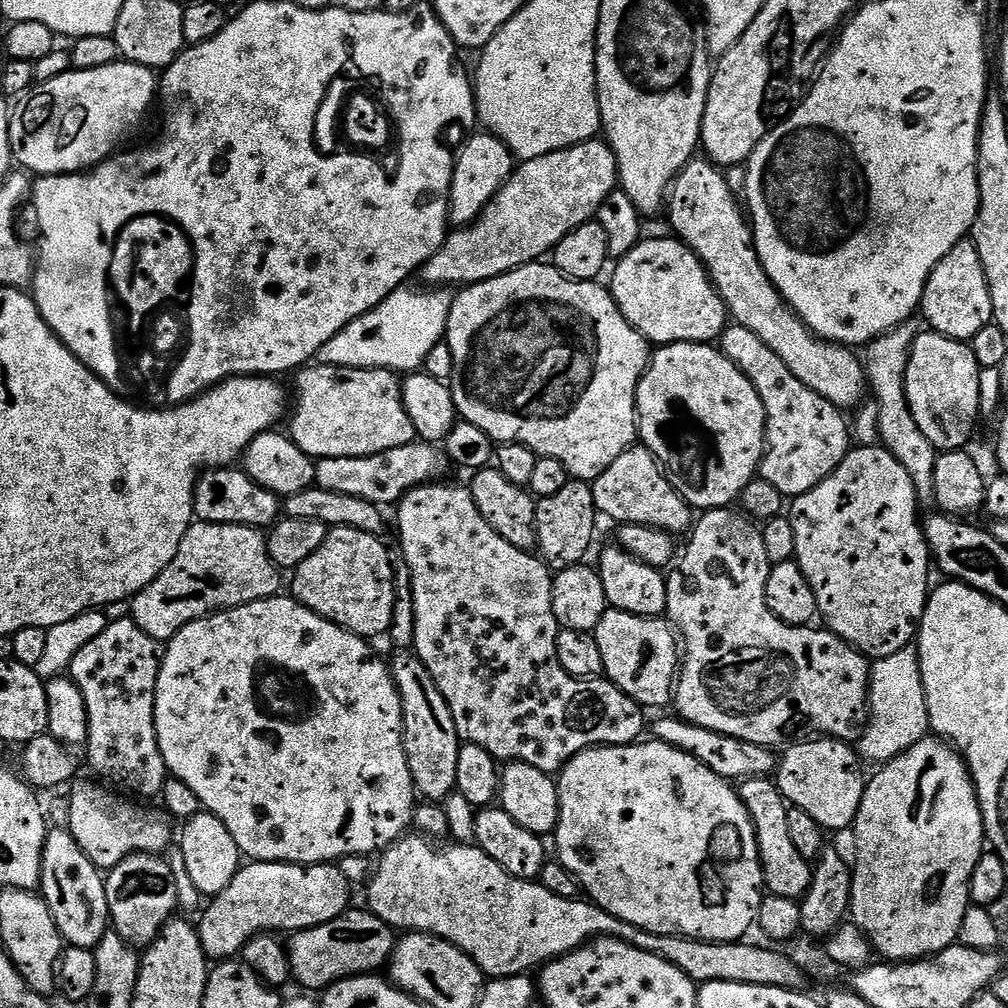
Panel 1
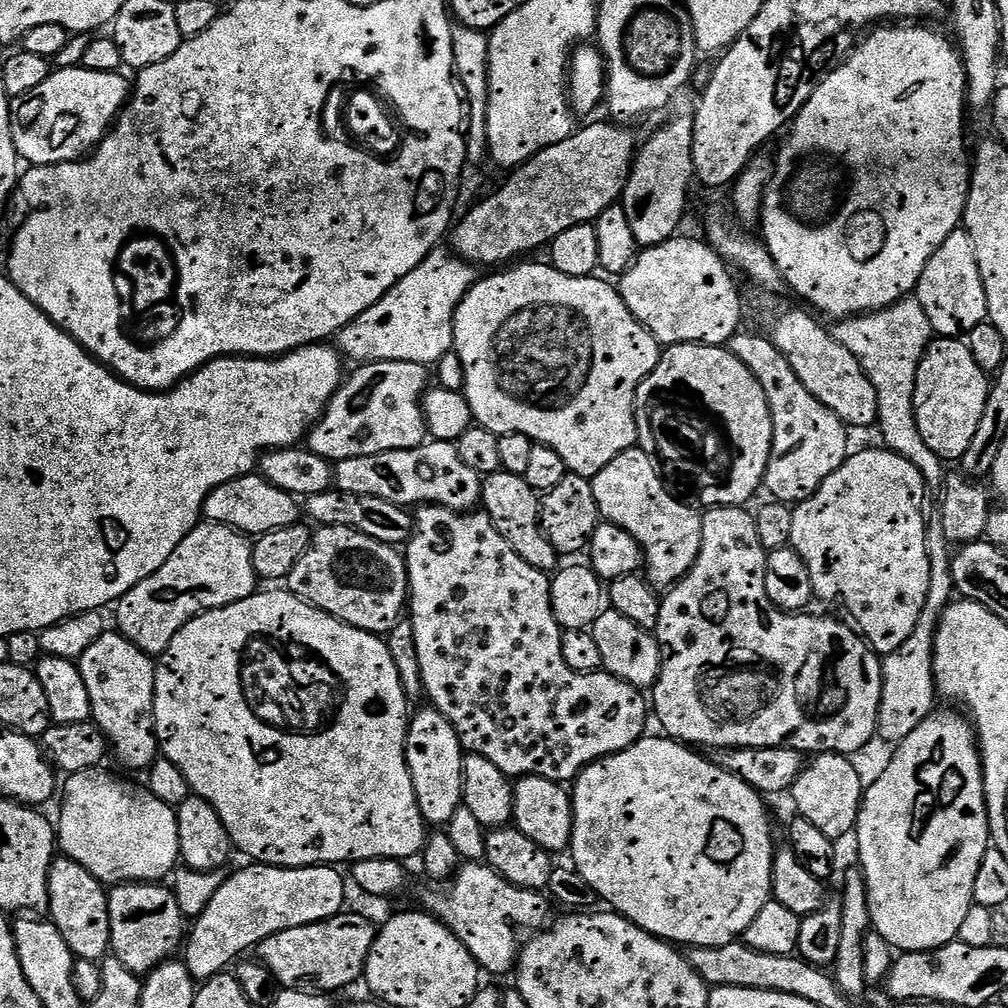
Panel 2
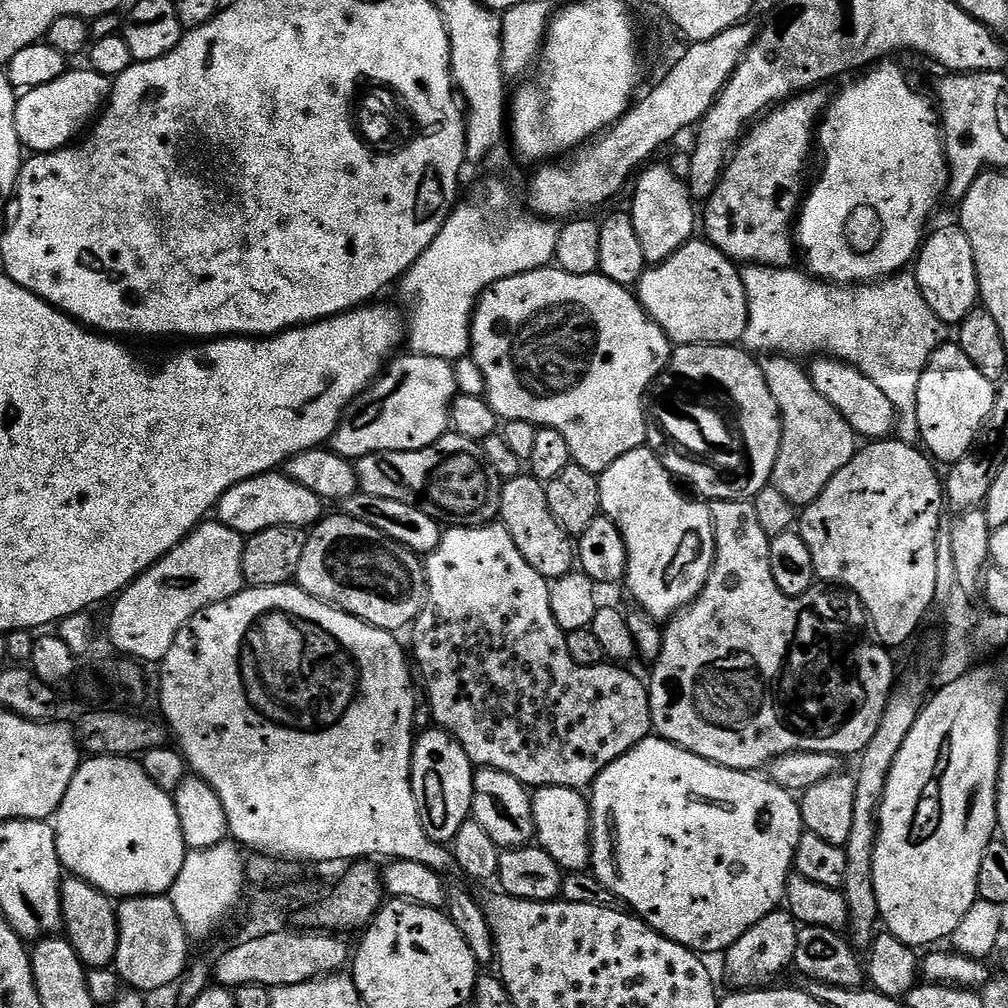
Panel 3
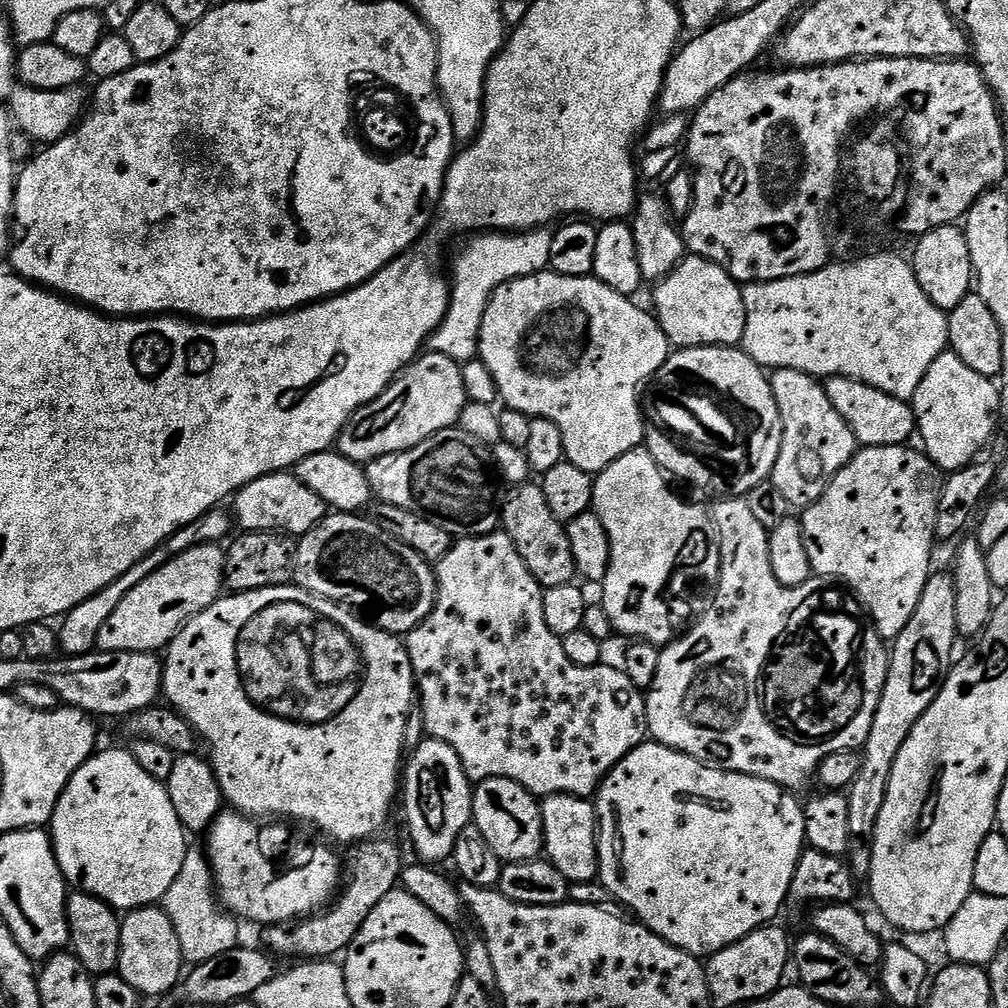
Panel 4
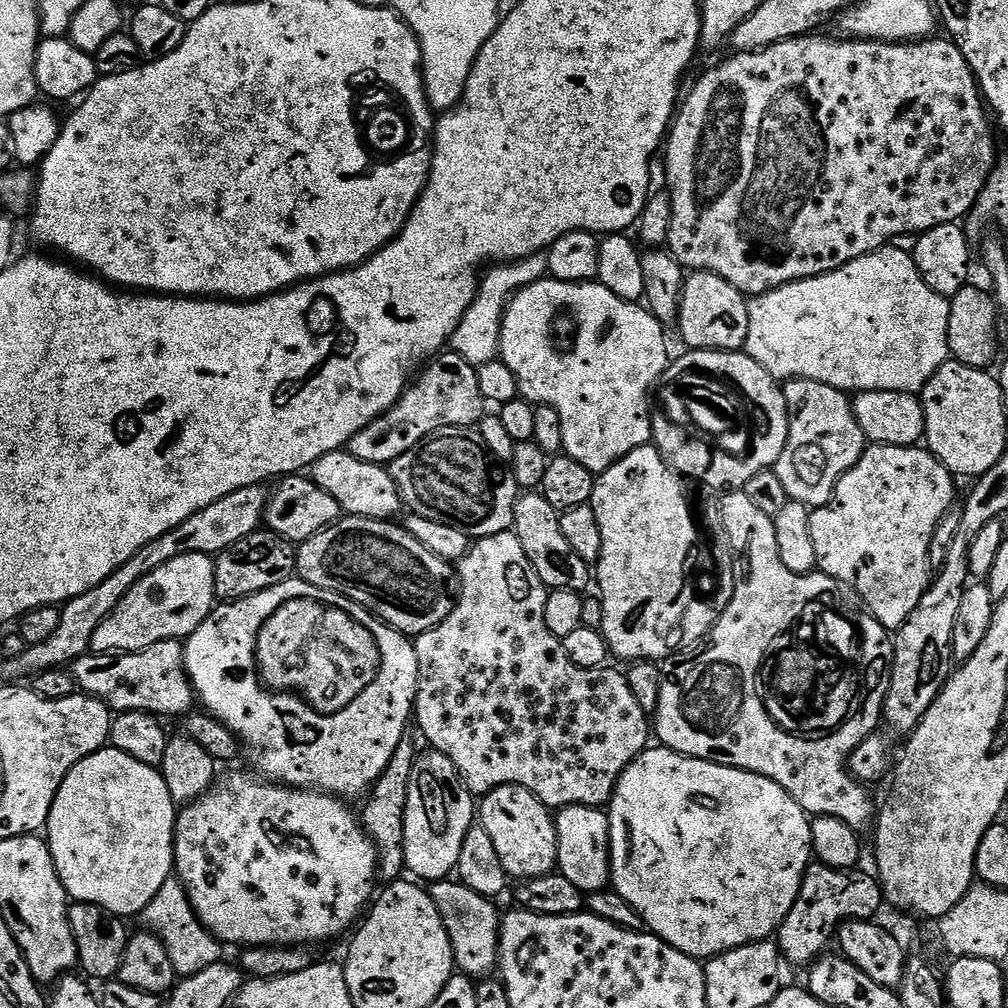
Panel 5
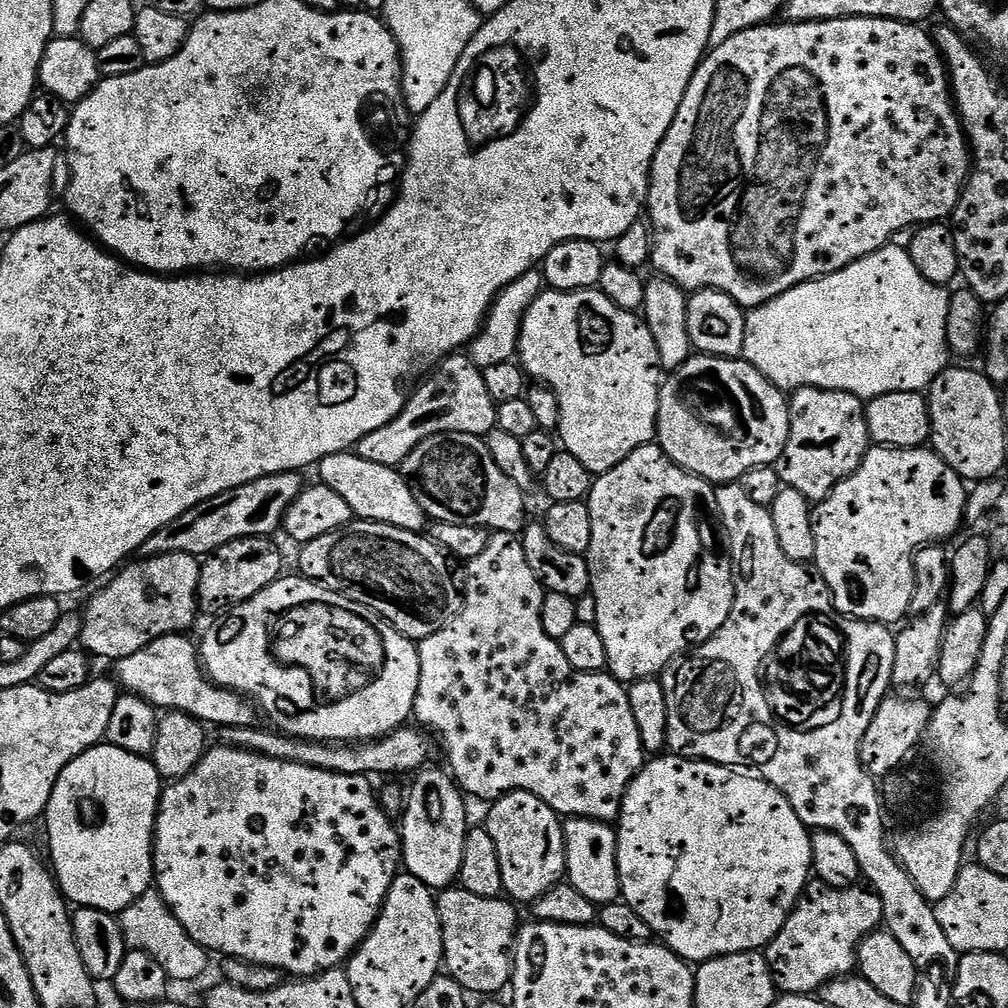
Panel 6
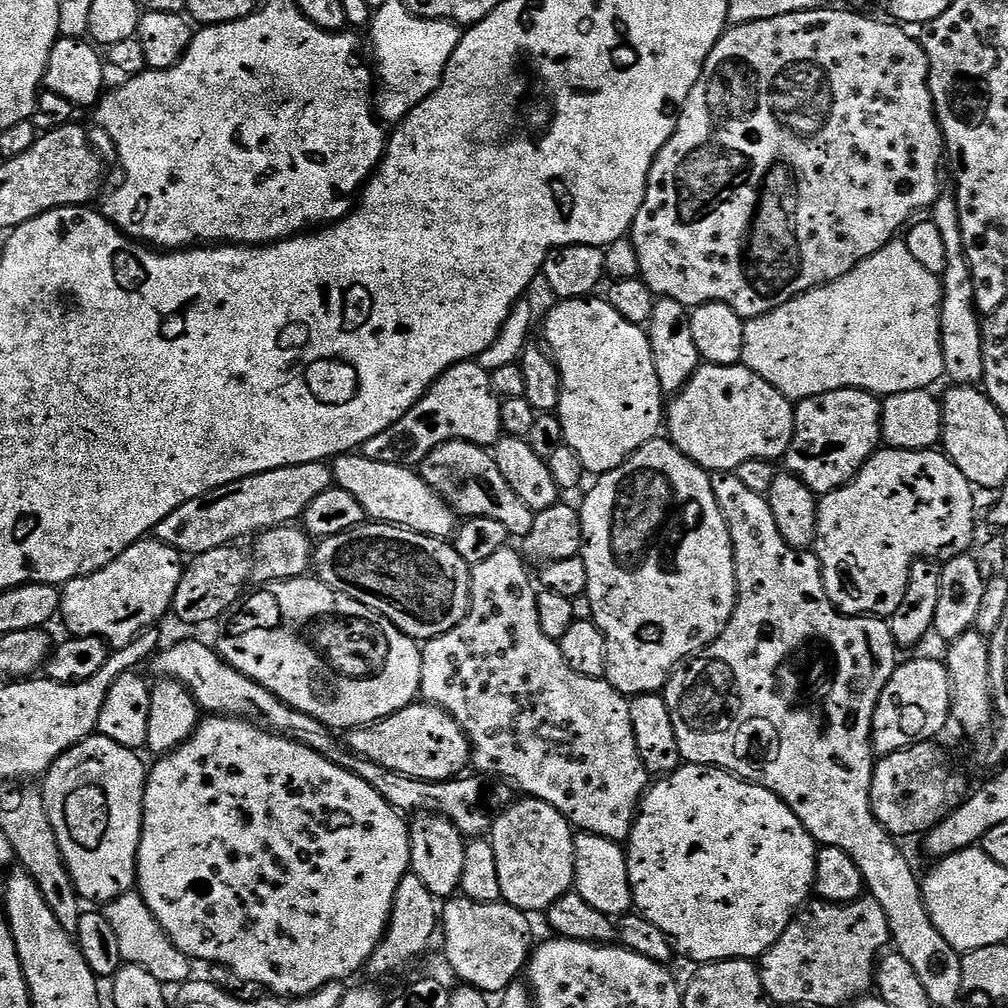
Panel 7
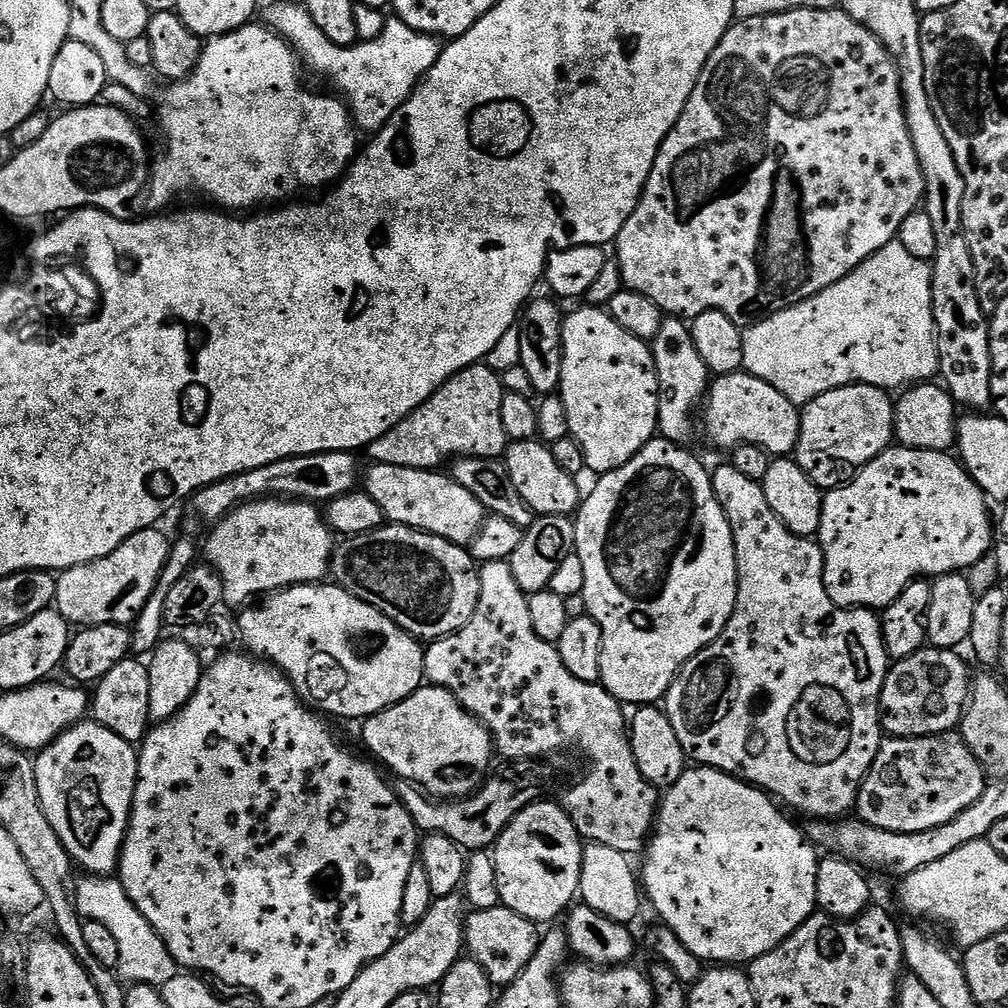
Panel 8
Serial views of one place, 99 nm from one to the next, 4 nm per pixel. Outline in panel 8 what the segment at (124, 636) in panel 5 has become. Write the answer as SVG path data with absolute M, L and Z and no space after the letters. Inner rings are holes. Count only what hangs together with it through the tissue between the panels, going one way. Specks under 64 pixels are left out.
M159 527L138 530L114 554L98 558L89 564L68 568L56 576L54 607L72 626L106 626L107 624L135 624L138 614L150 602L150 594L160 581L162 570L172 549L170 540L160 533Z

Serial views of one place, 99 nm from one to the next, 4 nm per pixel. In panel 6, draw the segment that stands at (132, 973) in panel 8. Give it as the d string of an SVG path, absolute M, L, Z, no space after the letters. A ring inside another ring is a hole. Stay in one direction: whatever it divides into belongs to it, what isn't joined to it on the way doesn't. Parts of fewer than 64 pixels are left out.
M149 890L142 894L142 898L138 898L130 906L126 906L124 912L119 913L118 919L125 945L131 951L150 954L154 962L158 962L158 966L166 970L169 981L196 980L207 970L210 959L208 949L198 946L198 942L194 942L194 938L186 934L182 922L174 918L170 906L160 897L159 891Z

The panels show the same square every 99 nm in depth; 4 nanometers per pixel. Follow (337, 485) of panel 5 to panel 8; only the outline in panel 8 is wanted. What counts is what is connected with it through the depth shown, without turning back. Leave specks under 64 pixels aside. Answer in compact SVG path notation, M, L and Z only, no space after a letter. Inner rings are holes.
M373 463L372 469L362 476L363 491L369 492L382 506L385 521L404 524L407 528L416 528L419 532L429 532L446 538L461 546L471 545L472 540L484 525L486 509L466 486L458 486L451 475L440 470L426 468L407 468Z

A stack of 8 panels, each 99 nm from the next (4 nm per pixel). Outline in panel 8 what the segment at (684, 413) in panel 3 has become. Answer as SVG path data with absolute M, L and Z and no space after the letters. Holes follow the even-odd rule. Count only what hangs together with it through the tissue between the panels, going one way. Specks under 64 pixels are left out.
M743 370L731 372L725 376L716 376L709 383L708 391L702 401L702 416L704 412L704 432L708 440L716 448L731 450L743 444L753 444L763 448L773 458L788 458L795 453L798 434L800 433L801 409L791 404L786 394L778 394L770 382L762 382L762 378L754 378Z

